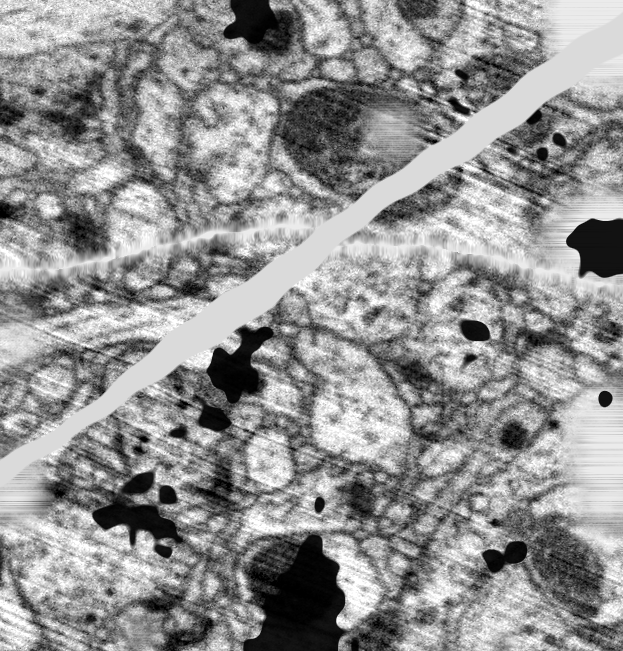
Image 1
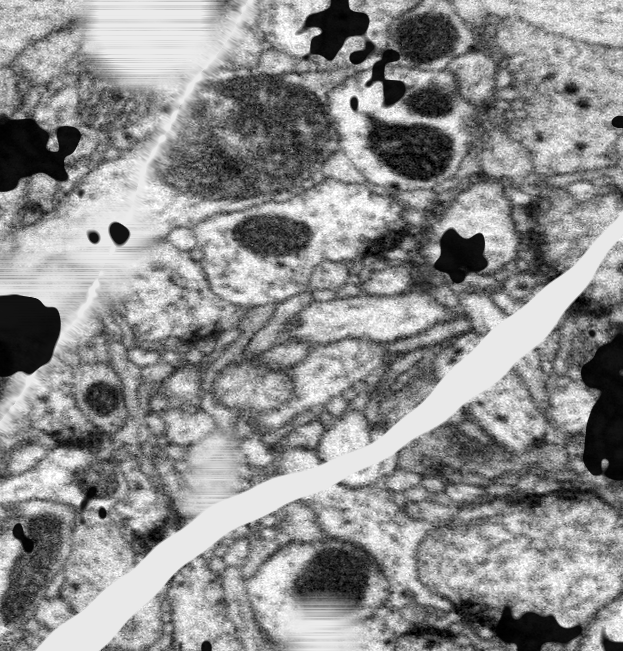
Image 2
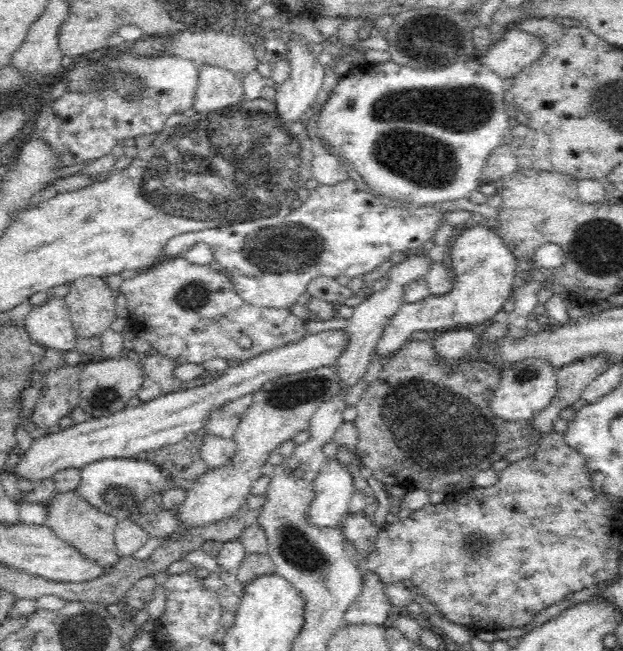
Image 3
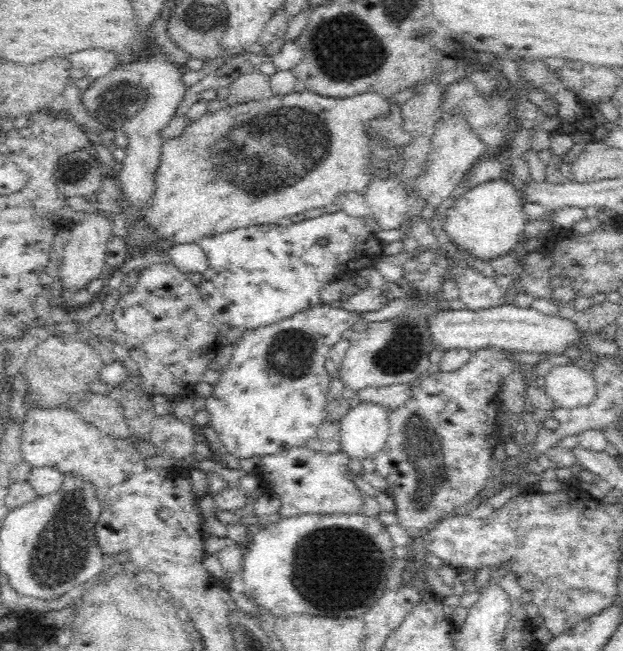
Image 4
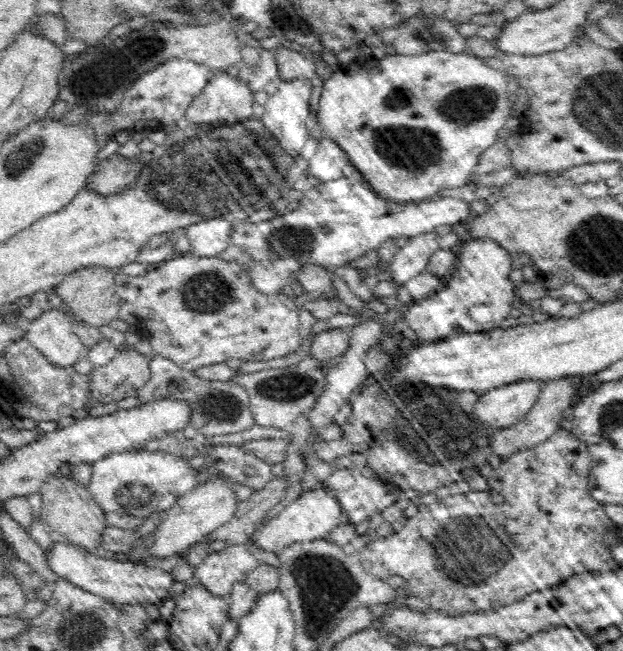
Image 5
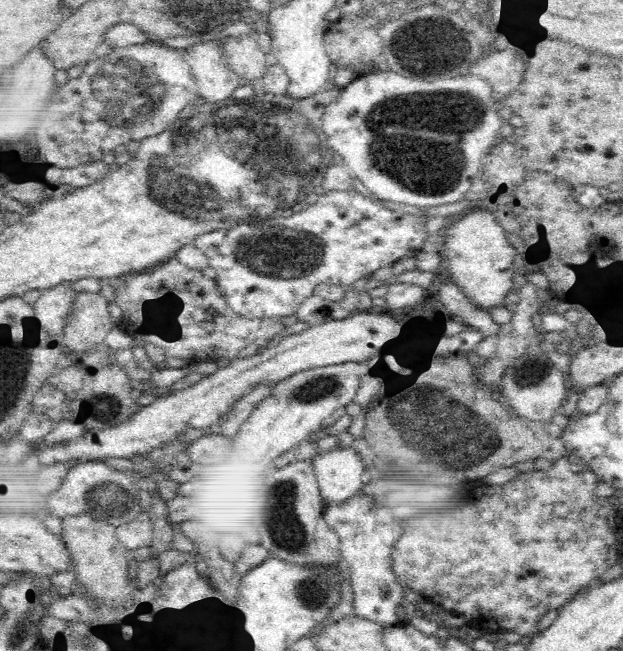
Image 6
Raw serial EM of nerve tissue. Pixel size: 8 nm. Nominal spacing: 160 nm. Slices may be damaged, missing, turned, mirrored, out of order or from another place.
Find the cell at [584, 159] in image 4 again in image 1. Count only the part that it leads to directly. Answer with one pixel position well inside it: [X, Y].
[0, 156]

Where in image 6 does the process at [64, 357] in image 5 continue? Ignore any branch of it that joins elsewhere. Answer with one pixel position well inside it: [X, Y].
[52, 309]

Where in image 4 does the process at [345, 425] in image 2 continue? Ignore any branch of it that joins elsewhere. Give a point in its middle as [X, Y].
[364, 430]

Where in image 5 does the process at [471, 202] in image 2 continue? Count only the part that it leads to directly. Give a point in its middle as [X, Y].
[482, 277]

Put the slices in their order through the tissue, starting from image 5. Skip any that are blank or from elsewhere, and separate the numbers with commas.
5, 3, 6, 2, 1, 4

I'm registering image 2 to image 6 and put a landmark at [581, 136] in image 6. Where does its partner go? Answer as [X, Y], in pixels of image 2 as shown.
[576, 117]

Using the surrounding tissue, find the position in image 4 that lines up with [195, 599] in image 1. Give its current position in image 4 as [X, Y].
[427, 588]

